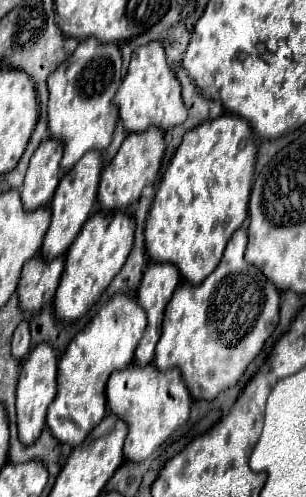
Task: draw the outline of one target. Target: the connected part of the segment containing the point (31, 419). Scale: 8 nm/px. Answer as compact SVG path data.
M39 344L23 362L17 384L17 428L21 444L31 446L41 436L45 426L45 414L55 394L57 394L57 354L49 344Z

